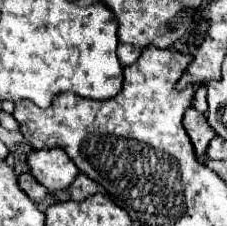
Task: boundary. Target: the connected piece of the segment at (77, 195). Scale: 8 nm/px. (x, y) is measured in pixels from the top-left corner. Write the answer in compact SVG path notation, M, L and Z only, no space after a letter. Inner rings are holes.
M77 174L77 178L73 180L73 184L67 188L67 192L69 192L71 200L75 200L75 202L81 202L81 200L85 200L87 196L91 196L95 192L105 194L105 190L97 182L89 180L85 174Z

